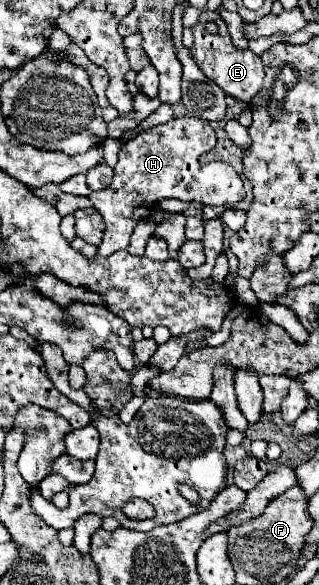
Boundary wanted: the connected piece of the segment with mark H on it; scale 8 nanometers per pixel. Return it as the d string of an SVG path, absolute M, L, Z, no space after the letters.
M173 117L169 123L147 129L147 131L139 133L135 139L127 141L119 151L119 161L113 169L115 175L113 175L111 185L105 187L103 191L89 195L93 207L101 213L101 217L105 221L105 233L103 233L101 245L97 247L97 253L101 257L109 257L111 253L115 253L119 249L127 249L129 237L131 237L137 221L145 219L151 213L151 207L161 199L179 199L179 201L195 201L197 199L197 201L203 201L205 205L235 205L237 201L241 201L245 197L243 181L231 165L222 161L200 165L197 161L201 153L205 153L213 147L215 147L213 127L197 117Z

